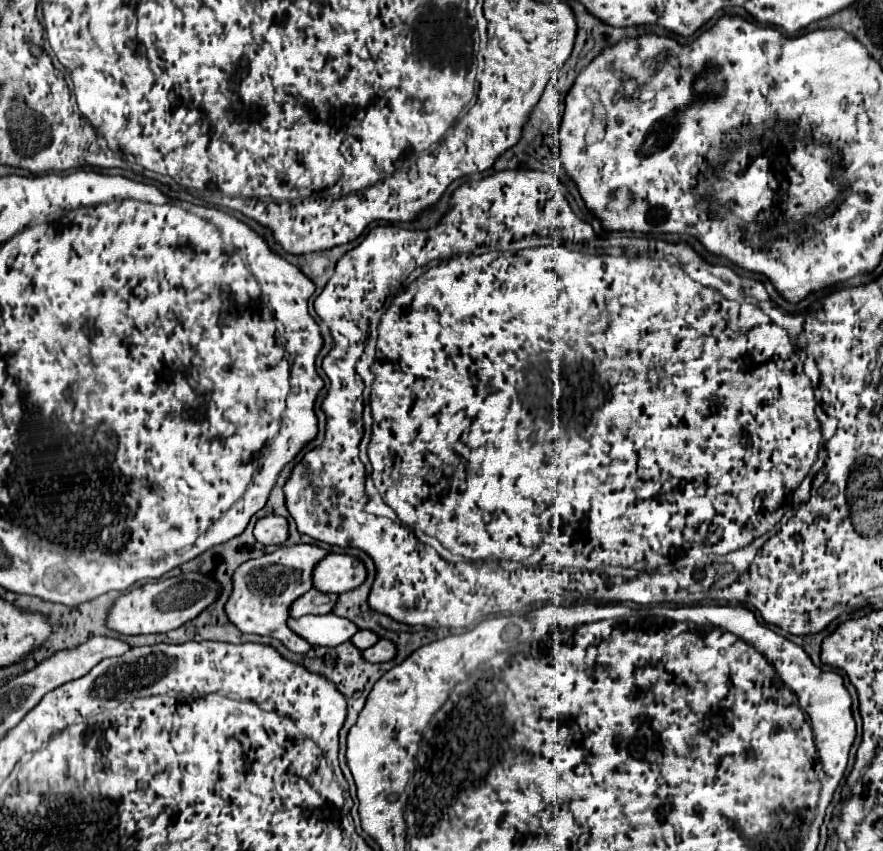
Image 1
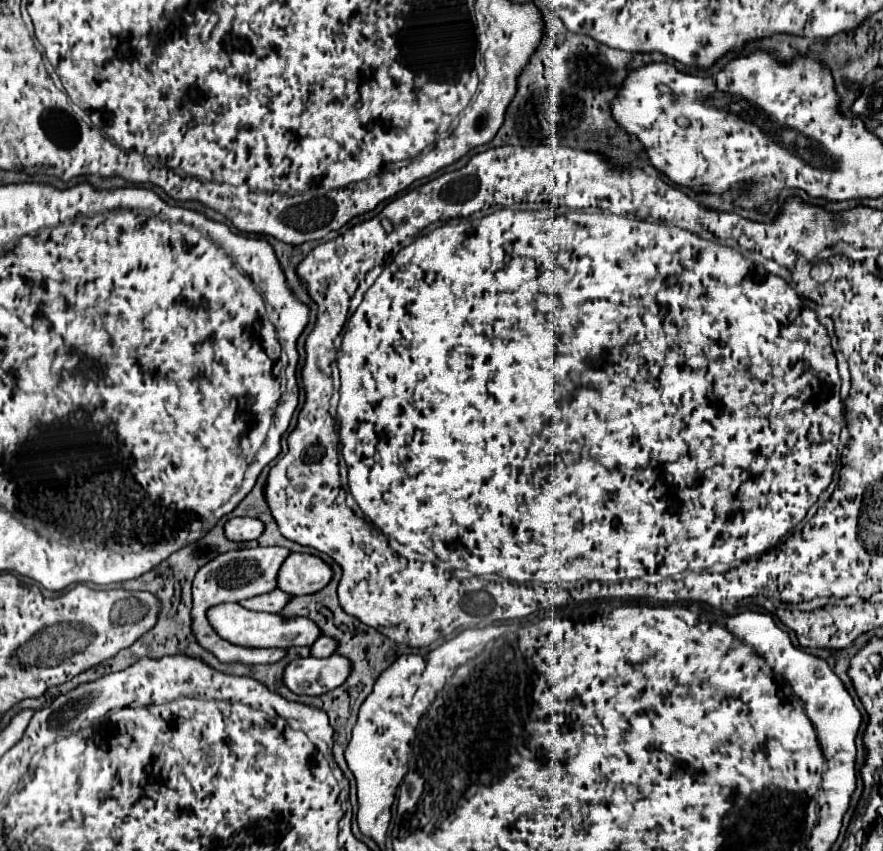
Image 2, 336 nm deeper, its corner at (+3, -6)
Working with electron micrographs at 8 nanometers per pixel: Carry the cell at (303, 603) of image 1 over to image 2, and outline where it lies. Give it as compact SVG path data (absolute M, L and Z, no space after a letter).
M273 590L267 596L255 596L249 600L243 600L241 606L245 606L247 610L255 610L255 612L281 612L287 604L289 604L291 596L283 590Z

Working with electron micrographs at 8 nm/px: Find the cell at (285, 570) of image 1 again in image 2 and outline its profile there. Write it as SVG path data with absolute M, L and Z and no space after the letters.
M241 548L241 550L231 550L225 552L221 556L217 556L215 560L211 560L209 564L205 564L195 580L193 580L193 630L197 632L197 642L213 652L221 662L243 662L243 664L273 664L279 662L281 658L285 658L287 650L283 648L247 648L247 646L237 646L231 644L229 640L221 638L215 628L209 624L207 618L207 610L217 606L217 604L227 604L227 602L241 602L247 598L255 598L261 594L271 592L273 588L277 588L277 574L285 562L285 556L289 556L291 552L287 548Z

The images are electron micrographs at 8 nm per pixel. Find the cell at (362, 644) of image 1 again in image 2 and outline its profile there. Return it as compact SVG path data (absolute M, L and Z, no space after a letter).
M319 636L317 642L311 646L311 654L315 658L327 658L327 656L335 654L335 650L337 650L337 640L333 640L329 636Z

